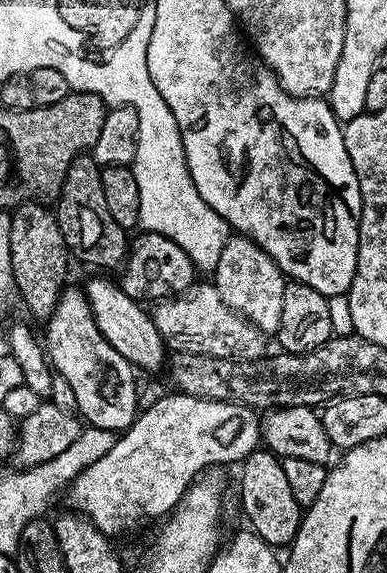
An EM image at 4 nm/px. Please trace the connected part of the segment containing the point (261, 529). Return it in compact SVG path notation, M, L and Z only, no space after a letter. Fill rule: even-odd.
M259 447L246 456L240 469L242 474L238 477L238 485L242 488L242 513L250 520L249 528L271 547L289 546L300 527L304 509L292 496L281 460L269 449Z

